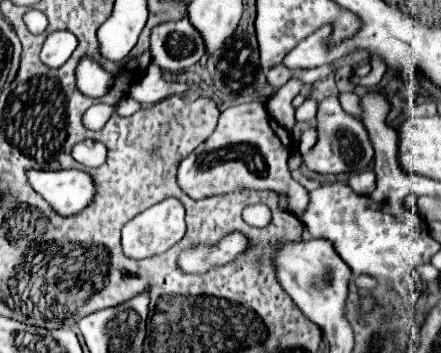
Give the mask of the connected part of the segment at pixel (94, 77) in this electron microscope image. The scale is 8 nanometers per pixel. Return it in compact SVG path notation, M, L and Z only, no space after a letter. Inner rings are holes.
M82 59L78 65L78 87L88 97L100 97L100 65L92 59Z

